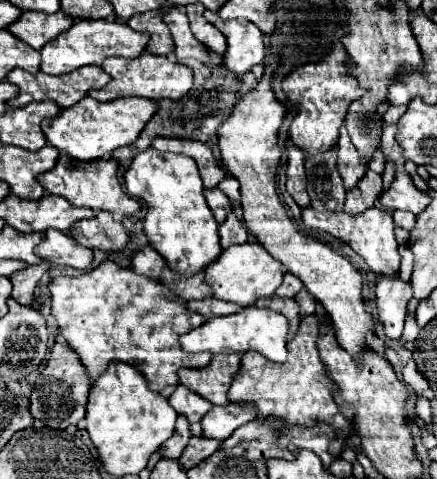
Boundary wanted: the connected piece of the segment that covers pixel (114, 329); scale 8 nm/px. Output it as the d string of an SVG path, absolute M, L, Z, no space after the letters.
M107 259L91 273L85 273L81 277L55 277L49 283L49 293L59 331L69 343L69 347L77 351L79 359L87 367L91 381L95 381L111 361L121 361L137 367L149 381L151 389L161 391L167 385L177 385L177 371L181 367L203 367L211 361L211 353L185 353L179 345L179 335L201 325L205 317L191 313L185 299L171 301L169 295L173 295L173 291L167 291L167 287L153 277L139 275L129 267L121 267Z

